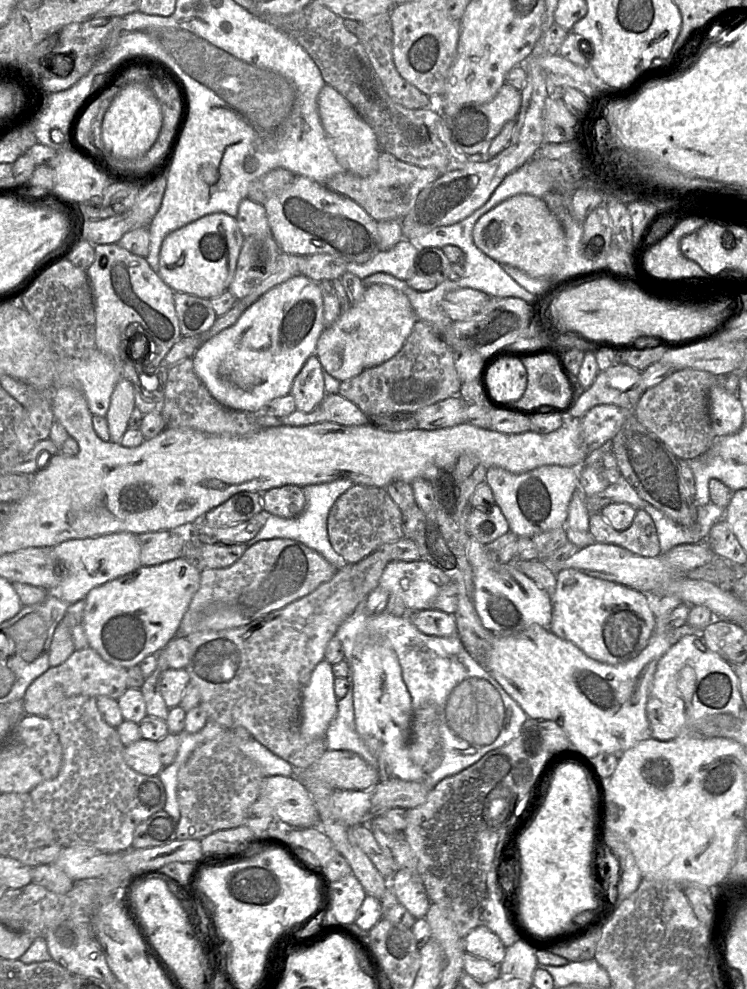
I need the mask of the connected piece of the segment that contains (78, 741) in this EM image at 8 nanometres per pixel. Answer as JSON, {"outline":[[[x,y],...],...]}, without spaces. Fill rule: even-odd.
{"outline":[[[85,695],[68,697],[54,705],[46,717],[59,737],[62,766],[54,779],[39,783],[29,792],[35,806],[56,832],[62,847],[87,846],[107,853],[130,849],[136,827],[164,809],[166,791],[163,783],[158,776],[138,773],[126,764],[123,757],[125,745],[116,728],[102,718],[96,698]]]}

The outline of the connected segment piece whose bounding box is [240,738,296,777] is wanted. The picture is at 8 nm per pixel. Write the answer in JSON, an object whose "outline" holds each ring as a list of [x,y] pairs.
{"outline":[[[254,738],[241,742],[240,749],[260,766],[265,777],[295,775],[296,770],[288,761],[274,754]]]}

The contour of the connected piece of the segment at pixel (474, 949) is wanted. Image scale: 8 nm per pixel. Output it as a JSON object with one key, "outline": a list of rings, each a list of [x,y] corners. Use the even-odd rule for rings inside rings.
{"outline":[[[485,926],[471,930],[463,939],[465,952],[500,965],[506,954],[506,947],[493,931]]]}

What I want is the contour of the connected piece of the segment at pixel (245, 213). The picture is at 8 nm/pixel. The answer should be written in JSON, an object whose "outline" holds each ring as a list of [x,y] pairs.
{"outline":[[[243,199],[235,217],[243,237],[272,236],[264,206],[249,199]]]}

